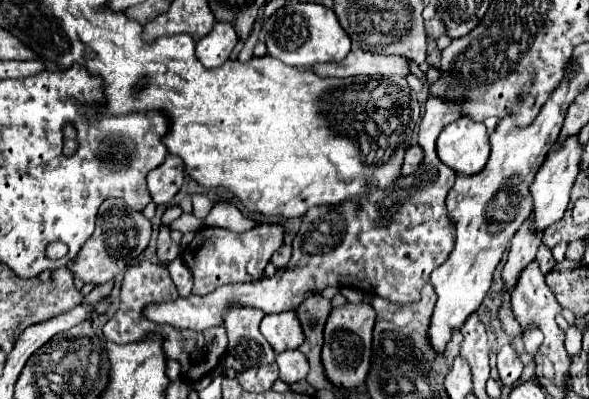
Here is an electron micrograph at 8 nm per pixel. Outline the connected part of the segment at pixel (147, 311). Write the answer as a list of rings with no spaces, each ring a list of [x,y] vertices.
[[[429,95],[427,105],[425,105],[425,117],[419,127],[419,145],[425,151],[425,161],[423,165],[411,173],[403,175],[395,189],[389,191],[371,191],[371,199],[361,203],[361,207],[355,207],[353,203],[343,203],[341,207],[317,207],[305,215],[301,229],[297,231],[293,239],[293,255],[291,261],[287,263],[285,269],[279,269],[273,277],[263,277],[253,283],[233,283],[233,285],[223,285],[215,289],[209,295],[189,295],[189,297],[179,297],[177,301],[171,303],[155,303],[147,305],[143,309],[143,317],[153,321],[153,323],[167,323],[177,329],[189,329],[189,331],[205,331],[211,327],[223,325],[223,315],[229,307],[239,305],[239,307],[251,307],[251,309],[261,309],[263,313],[283,313],[283,311],[293,311],[303,303],[309,295],[323,291],[329,285],[349,285],[357,287],[365,293],[375,293],[383,299],[389,299],[391,303],[417,303],[421,299],[421,287],[429,283],[429,275],[433,269],[437,269],[451,253],[453,243],[455,243],[455,225],[453,219],[447,213],[445,199],[455,183],[455,171],[449,169],[447,165],[441,163],[435,151],[435,137],[441,133],[441,129],[463,117],[463,103],[447,99],[447,97],[435,97]]]

